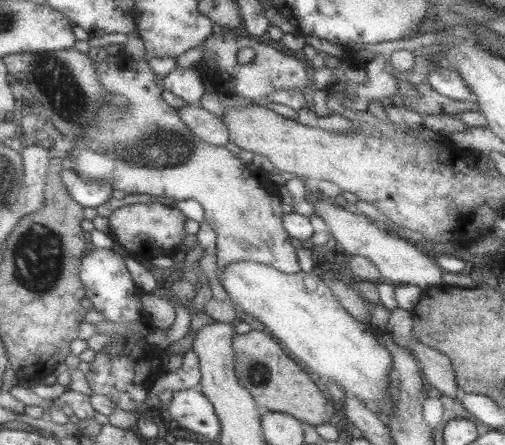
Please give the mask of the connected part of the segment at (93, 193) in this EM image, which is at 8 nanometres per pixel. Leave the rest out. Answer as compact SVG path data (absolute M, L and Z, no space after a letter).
M71 166L65 167L63 171L63 179L65 185L69 187L71 194L76 197L79 203L85 207L101 207L109 200L113 199L115 187L107 181L93 181L91 179L83 179L75 169Z

